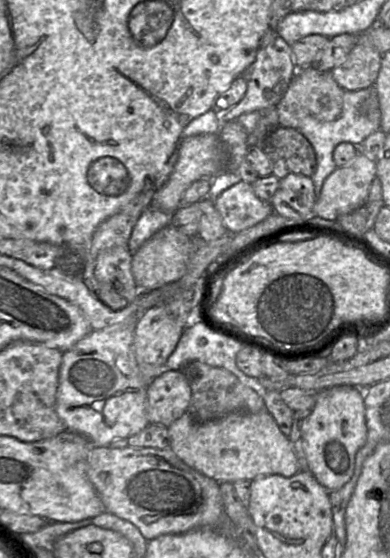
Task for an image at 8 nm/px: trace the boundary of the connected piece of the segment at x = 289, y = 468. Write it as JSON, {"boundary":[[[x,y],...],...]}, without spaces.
{"boundary":[[[266,410],[258,413],[234,412],[207,422],[198,422],[186,412],[168,427],[168,432],[170,448],[177,457],[192,469],[218,482],[252,481],[268,475],[291,477],[300,471],[288,437],[281,432],[273,417]]]}

